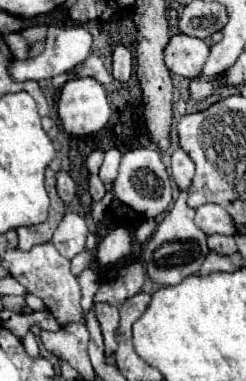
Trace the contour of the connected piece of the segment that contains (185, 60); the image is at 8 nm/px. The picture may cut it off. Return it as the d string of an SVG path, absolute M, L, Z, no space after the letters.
M175 33L165 49L165 63L173 75L193 79L209 57L209 45L197 37Z

